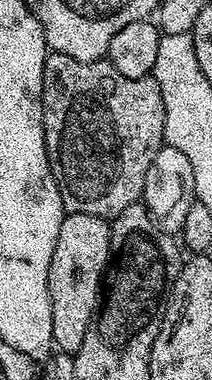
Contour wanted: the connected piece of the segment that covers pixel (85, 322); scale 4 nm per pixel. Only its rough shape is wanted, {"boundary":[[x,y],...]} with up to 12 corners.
{"boundary":[[67,213],[49,265],[51,342],[75,355],[101,306],[111,223]]}

